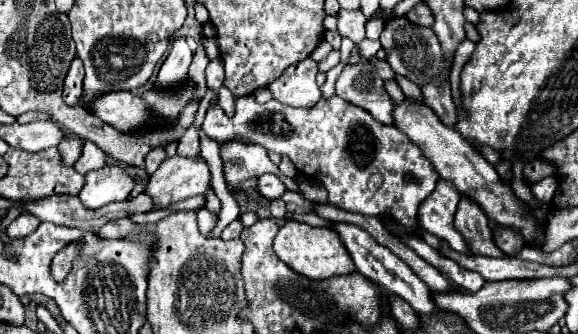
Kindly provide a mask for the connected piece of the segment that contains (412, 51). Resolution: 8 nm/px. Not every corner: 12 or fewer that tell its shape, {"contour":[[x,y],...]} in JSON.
{"contour":[[391,18],[381,46],[415,84],[451,68],[431,28]]}

